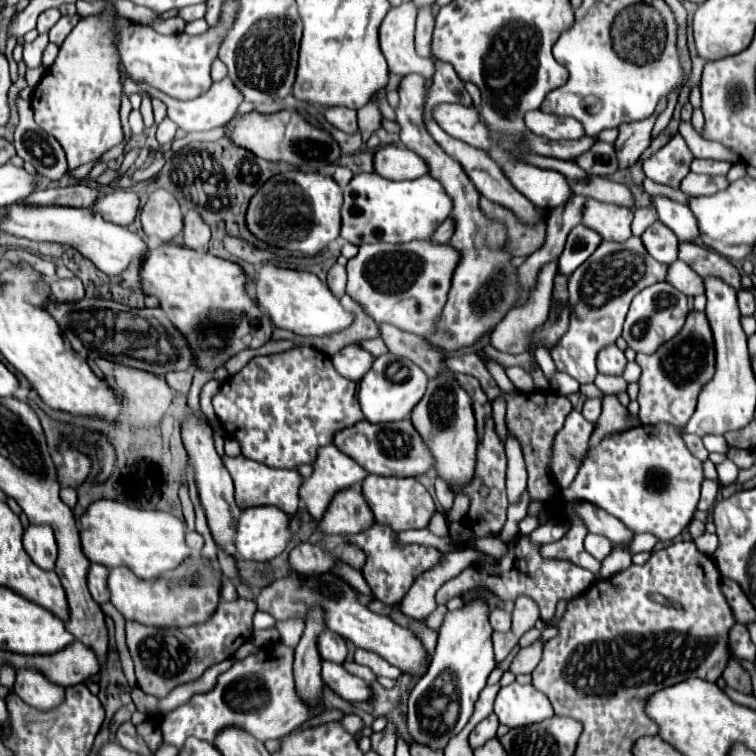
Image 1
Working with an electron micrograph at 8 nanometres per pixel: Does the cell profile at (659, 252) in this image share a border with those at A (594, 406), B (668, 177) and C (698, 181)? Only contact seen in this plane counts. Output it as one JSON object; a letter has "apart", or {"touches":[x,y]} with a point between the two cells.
{"A":"apart","B":"apart","C":"apart"}

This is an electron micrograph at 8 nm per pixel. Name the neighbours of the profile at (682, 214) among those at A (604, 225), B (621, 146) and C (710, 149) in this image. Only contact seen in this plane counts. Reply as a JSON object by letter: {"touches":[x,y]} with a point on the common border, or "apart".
{"A":"apart","B":"apart","C":"apart"}

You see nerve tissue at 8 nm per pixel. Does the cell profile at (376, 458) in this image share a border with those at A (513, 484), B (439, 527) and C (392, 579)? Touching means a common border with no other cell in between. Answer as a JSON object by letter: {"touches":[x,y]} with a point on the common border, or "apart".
{"A":"apart","B":"apart","C":"apart"}

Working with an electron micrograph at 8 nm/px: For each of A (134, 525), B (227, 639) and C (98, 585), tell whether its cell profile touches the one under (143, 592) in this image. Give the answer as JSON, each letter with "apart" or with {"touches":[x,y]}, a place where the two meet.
{"A":{"touches":[149,579]},"B":{"touches":[174,626]},"C":{"touches":[107,585]}}

